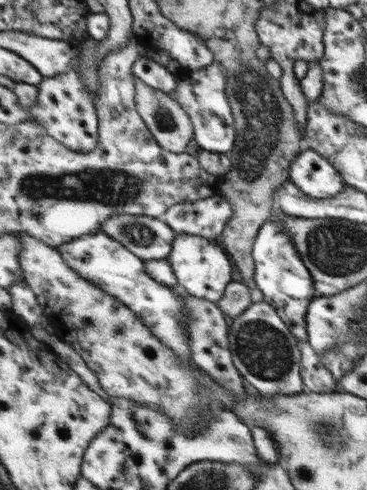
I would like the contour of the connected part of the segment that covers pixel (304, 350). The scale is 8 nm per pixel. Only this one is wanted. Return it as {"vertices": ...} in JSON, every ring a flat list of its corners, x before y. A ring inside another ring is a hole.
{"vertices":[[298,341,298,348,301,352,302,369,300,376,304,383,304,392,330,393,340,389,339,385,330,370,322,364,322,358,306,341]]}

